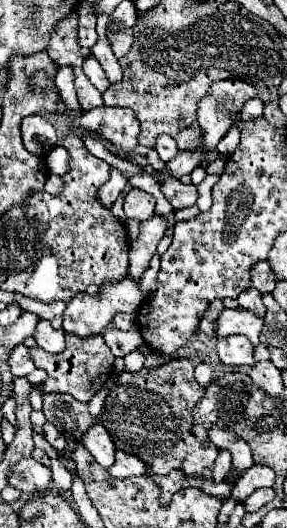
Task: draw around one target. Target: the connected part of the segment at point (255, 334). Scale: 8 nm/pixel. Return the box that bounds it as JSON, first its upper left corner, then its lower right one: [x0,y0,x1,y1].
[217,309,263,347]

